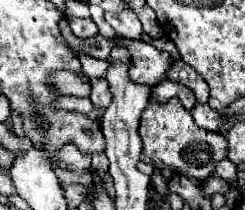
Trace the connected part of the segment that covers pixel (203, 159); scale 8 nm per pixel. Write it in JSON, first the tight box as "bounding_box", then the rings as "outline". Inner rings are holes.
{"bounding_box":[139,97,227,179],"outline":[[[177,97],[167,103],[149,101],[145,111],[141,113],[139,135],[143,139],[141,161],[151,163],[159,169],[171,169],[175,173],[183,173],[195,179],[207,179],[213,175],[215,165],[227,157],[227,141],[221,133],[209,133],[195,125],[191,113],[181,105]]]}

